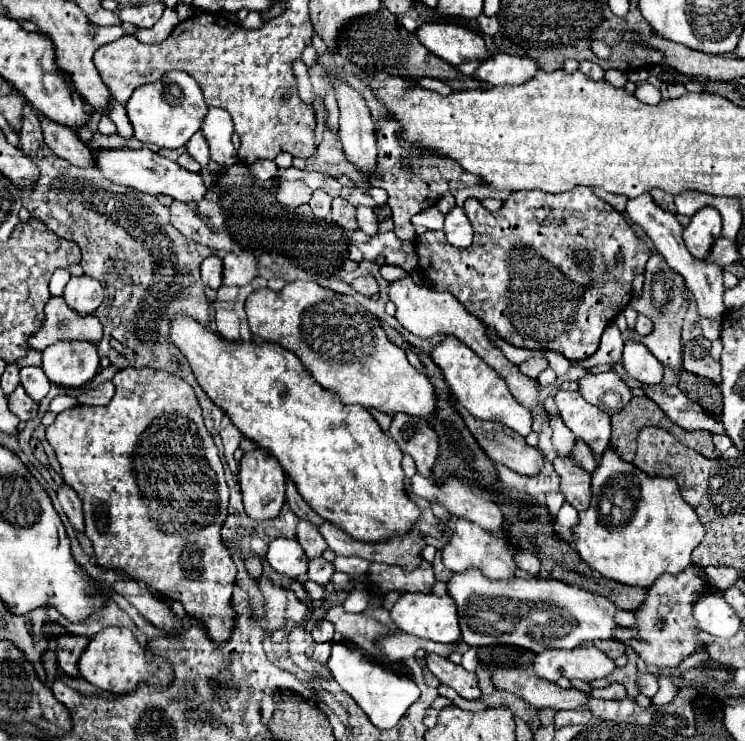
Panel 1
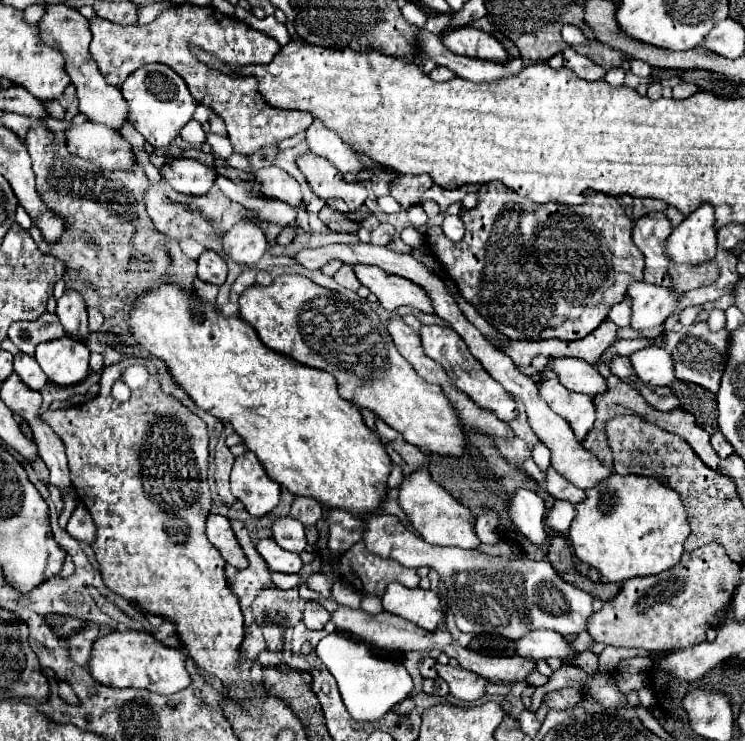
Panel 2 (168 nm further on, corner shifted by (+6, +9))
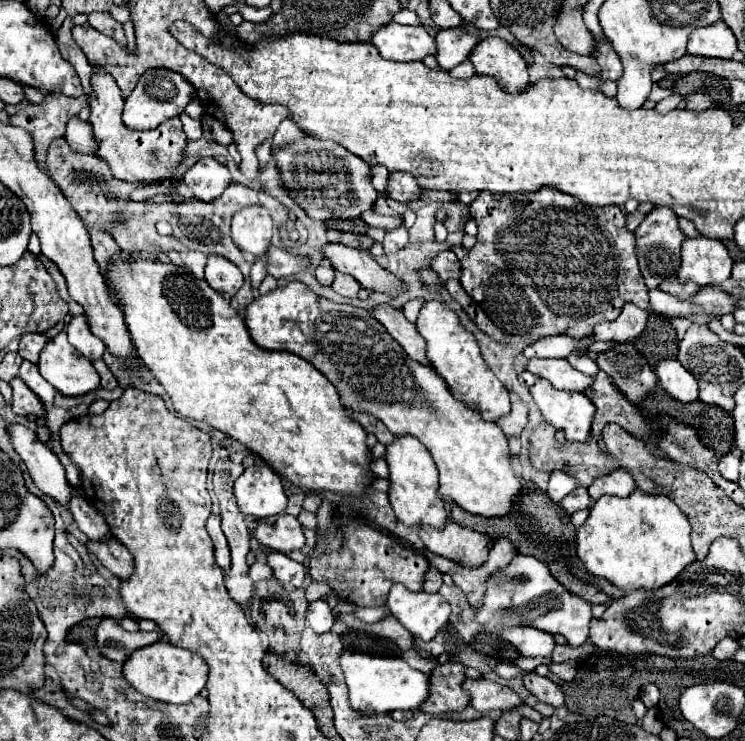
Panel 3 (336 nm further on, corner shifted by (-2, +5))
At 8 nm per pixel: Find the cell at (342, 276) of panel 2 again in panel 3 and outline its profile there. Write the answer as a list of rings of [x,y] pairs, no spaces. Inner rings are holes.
[[[337,273],[337,275],[335,275],[335,281],[333,281],[333,289],[335,289],[339,295],[343,295],[343,297],[355,299],[357,293],[359,293],[359,289],[361,289],[361,285],[359,285],[359,281],[355,281],[351,275]]]

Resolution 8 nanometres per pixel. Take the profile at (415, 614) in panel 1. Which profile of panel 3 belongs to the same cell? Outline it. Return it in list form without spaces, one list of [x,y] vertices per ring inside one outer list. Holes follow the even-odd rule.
[[[403,585],[391,587],[387,609],[399,619],[401,625],[423,641],[431,641],[451,615],[449,603],[439,593],[415,593]]]

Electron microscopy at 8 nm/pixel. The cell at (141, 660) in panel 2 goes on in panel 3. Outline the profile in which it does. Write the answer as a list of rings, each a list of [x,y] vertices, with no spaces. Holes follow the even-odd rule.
[[[161,639],[147,647],[135,649],[123,663],[123,679],[135,691],[145,697],[165,701],[165,703],[189,703],[207,681],[207,663],[199,659],[197,653],[189,653],[183,647],[175,647],[169,641]]]

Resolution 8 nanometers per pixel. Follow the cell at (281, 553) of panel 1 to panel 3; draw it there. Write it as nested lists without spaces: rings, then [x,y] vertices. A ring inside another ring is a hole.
[[[269,551],[267,553],[267,565],[275,571],[275,577],[283,583],[283,585],[291,585],[291,587],[301,587],[305,581],[305,567],[297,561],[293,561],[291,557],[287,557],[285,553],[279,551]]]

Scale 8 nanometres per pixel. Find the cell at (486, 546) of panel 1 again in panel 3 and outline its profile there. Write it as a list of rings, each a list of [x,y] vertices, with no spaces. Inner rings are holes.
[[[397,437],[387,447],[385,459],[387,459],[389,471],[391,471],[389,501],[393,505],[397,519],[407,527],[429,525],[433,529],[443,529],[447,523],[447,517],[449,517],[449,509],[447,509],[447,503],[439,497],[437,467],[433,463],[431,455],[427,453],[427,449],[423,449],[423,445],[419,445],[419,441],[415,441],[415,437]]]

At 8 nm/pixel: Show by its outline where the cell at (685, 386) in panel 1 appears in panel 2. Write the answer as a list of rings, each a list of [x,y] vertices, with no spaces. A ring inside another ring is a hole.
[[[675,381],[671,389],[679,397],[681,409],[695,415],[695,421],[699,421],[709,435],[717,431],[717,401],[711,391],[685,381]]]

